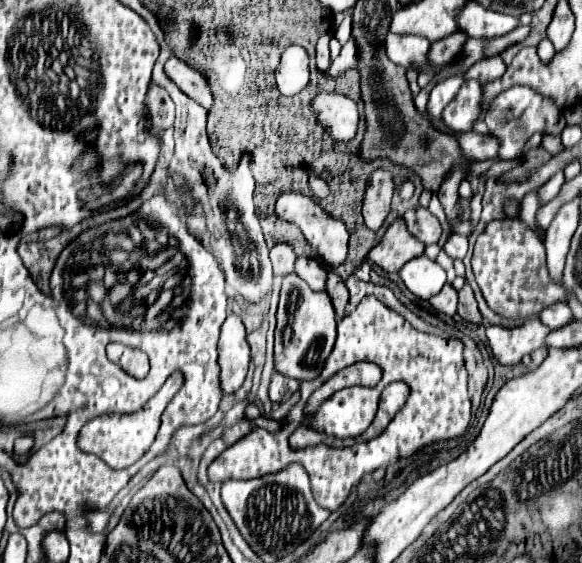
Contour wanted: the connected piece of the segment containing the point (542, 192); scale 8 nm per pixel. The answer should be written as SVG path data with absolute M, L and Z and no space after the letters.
M559 171L543 185L543 187L539 187L537 189L537 197L539 197L539 207L543 207L543 205L547 205L553 197L557 197L557 193L559 193L559 189L563 183L565 183L565 176L563 171Z

